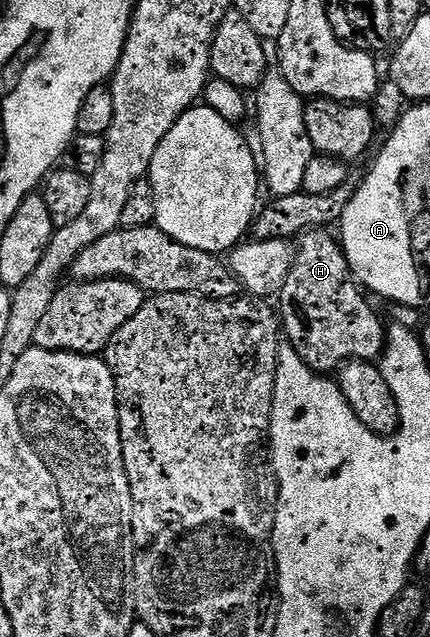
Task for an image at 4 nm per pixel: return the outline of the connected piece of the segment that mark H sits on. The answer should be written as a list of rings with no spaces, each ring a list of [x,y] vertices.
[[[318,228],[299,238],[292,270],[278,295],[278,316],[287,344],[293,345],[296,354],[321,375],[339,370],[346,361],[375,362],[384,351],[386,336],[385,323],[368,306],[369,298],[348,268],[343,245],[328,233]]]

